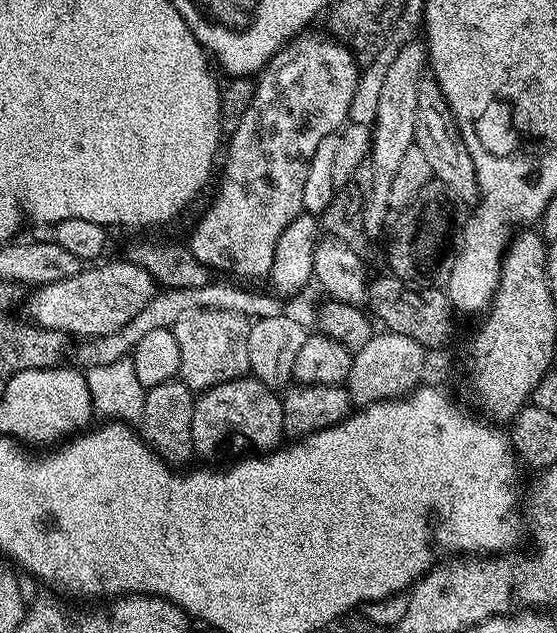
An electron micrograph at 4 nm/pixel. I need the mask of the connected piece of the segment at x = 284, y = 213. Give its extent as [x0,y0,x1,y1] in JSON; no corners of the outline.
[191,30,359,280]

